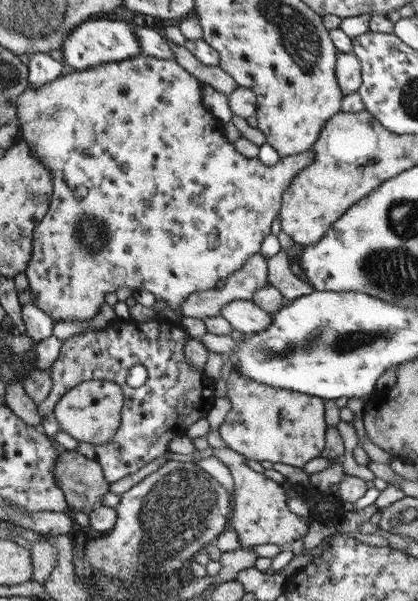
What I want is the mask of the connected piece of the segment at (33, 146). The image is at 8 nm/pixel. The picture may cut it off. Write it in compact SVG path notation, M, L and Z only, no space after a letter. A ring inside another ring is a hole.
M140 55L124 61L104 63L98 67L70 71L40 87L29 85L17 101L17 125L19 140L24 140L33 154L52 171L53 196L46 215L34 228L33 250L26 268L29 288L36 295L36 307L46 312L53 321L91 320L104 304L104 297L121 287L142 288L153 293L158 300L168 303L182 317L180 304L187 295L215 287L220 279L226 279L238 271L255 253L261 251L264 238L270 235L274 217L279 215L284 190L300 169L313 160L313 148L296 155L280 158L275 166L264 165L257 157L248 159L236 151L235 145L223 135L224 124L216 119L203 104L200 82L174 60Z

